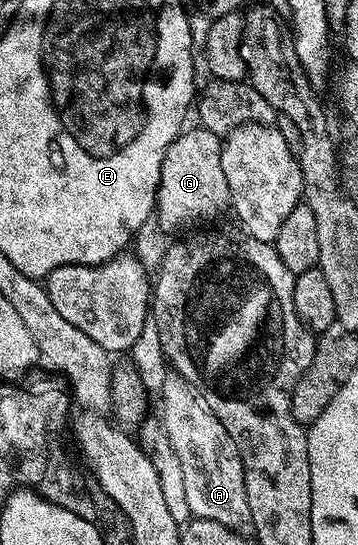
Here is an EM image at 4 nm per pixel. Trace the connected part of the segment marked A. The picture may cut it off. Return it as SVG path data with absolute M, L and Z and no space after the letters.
M169 374L161 384L161 424L183 470L184 493L187 494L191 517L219 522L225 528L244 529L250 518L245 471L239 450L223 422L215 418L198 396L197 389L182 376Z

